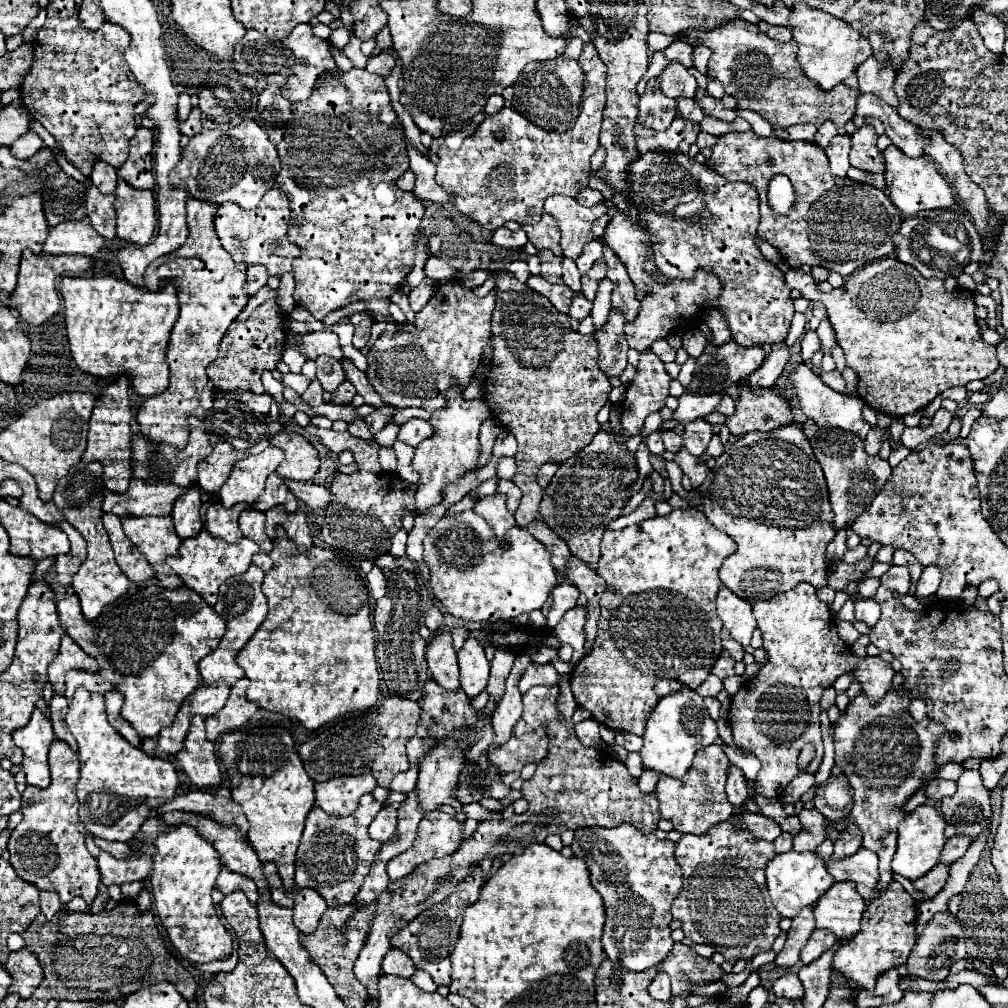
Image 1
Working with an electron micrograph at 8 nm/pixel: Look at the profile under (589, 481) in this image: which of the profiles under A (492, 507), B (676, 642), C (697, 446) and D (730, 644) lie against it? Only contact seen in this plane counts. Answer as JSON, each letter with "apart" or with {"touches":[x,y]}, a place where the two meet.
{"A":"apart","B":{"touches":[599,547]},"C":"apart","D":"apart"}

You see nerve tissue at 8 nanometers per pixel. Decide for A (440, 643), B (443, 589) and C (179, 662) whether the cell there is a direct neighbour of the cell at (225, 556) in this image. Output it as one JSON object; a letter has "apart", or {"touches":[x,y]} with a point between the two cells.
{"A":"apart","B":"apart","C":{"touches":[198,594]}}

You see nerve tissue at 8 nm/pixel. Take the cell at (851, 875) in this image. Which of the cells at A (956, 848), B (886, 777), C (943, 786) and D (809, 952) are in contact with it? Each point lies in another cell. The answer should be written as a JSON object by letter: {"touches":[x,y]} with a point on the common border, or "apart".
{"A":"apart","B":{"touches":[878,865]},"C":"apart","D":"apart"}

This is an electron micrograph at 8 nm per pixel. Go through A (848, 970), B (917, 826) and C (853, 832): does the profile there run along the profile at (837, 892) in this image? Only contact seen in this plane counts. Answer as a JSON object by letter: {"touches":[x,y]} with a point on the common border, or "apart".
{"A":{"touches":[860,925]},"B":"apart","C":"apart"}

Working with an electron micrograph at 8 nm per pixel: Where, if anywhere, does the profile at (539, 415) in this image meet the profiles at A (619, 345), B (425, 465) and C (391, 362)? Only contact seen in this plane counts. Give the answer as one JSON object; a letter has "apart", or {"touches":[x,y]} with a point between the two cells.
{"A":{"touches":[596,359]},"B":{"touches":[487,405]},"C":{"touches":[492,314]}}

